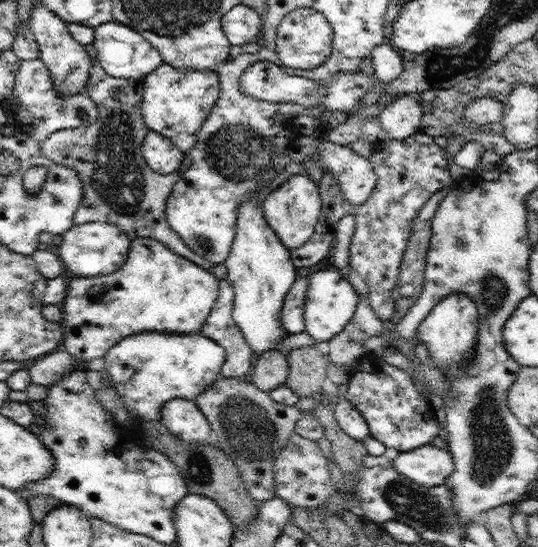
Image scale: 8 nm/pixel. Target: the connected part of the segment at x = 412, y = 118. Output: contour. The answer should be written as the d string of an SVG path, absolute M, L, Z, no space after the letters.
M403 93L389 101L378 117L383 130L391 139L407 139L419 132L423 116L423 104L419 95Z

